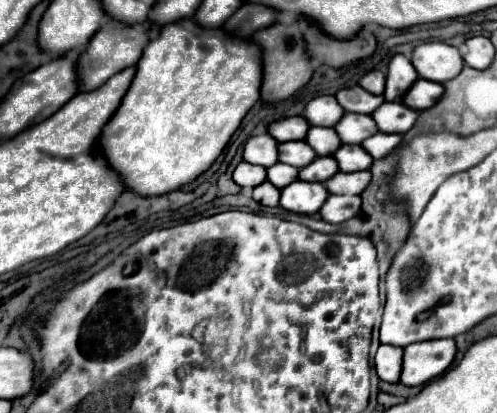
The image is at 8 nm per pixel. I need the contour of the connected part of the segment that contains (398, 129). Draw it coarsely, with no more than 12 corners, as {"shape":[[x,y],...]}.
{"shape":[[385,102],[371,116],[381,132],[405,134],[419,112]]}

